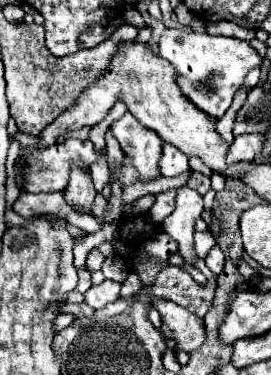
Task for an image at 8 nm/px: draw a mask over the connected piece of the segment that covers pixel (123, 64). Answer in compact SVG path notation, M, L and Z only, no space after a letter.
M127 40L117 46L117 52L113 54L105 74L99 76L89 88L85 88L85 92L81 92L77 102L41 132L41 144L37 148L55 144L61 134L67 134L71 130L83 126L95 126L107 116L107 112L113 108L117 100L121 100L143 126L155 130L163 142L173 144L187 156L199 156L213 172L233 176L245 170L245 166L249 164L249 162L241 162L237 166L229 166L225 162L229 144L221 140L221 136L215 132L213 120L205 112L197 110L197 106L193 106L193 102L189 102L189 98L181 94L181 90L177 88L177 70L161 56L153 54L149 44L135 40Z

